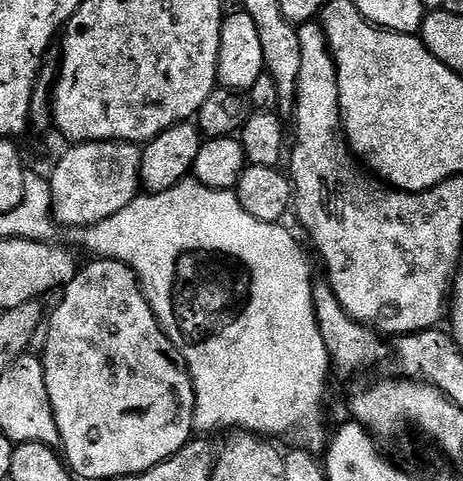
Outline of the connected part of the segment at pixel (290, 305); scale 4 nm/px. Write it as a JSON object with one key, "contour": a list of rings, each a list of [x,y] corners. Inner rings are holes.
{"contour":[[[189,176],[174,188],[161,194],[141,193],[130,204],[126,204],[122,212],[114,212],[114,216],[93,226],[85,226],[79,231],[81,244],[92,253],[92,256],[125,262],[136,274],[137,280],[140,281],[140,289],[143,290],[158,324],[175,344],[184,365],[188,368],[188,375],[192,378],[196,397],[194,426],[197,431],[228,432],[233,428],[241,428],[261,436],[272,436],[268,434],[284,434],[295,426],[304,426],[307,422],[316,422],[320,418],[320,405],[324,402],[324,389],[328,386],[330,359],[314,312],[312,270],[308,267],[308,258],[304,255],[299,240],[286,227],[287,225],[279,222],[254,220],[254,216],[250,216],[250,212],[246,212],[246,208],[238,204],[232,190],[208,190],[201,182],[197,182],[195,177]]]}

